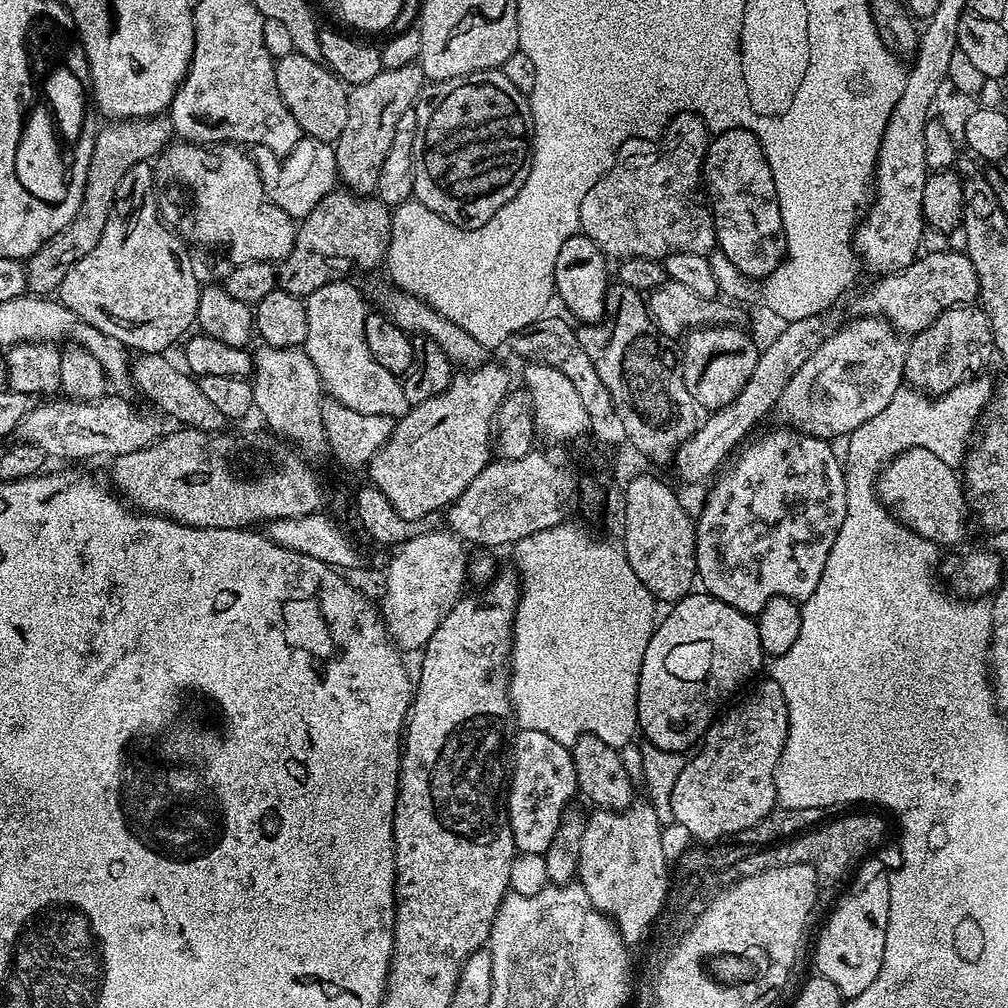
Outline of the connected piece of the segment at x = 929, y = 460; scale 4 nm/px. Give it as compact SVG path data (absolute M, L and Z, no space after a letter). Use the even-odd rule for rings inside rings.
M911 448L892 457L880 470L876 478L876 495L881 504L904 524L910 531L916 532L930 543L943 546L943 544L956 544L964 536L964 516L966 520L966 501L964 499L964 485L957 469L953 465L942 462L936 454L930 454L925 448Z

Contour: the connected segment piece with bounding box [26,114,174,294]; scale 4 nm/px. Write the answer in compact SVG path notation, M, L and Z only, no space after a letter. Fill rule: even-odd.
M164 114L149 116L146 120L117 120L105 125L97 134L96 141L91 141L90 144L92 157L90 166L83 173L86 186L80 203L80 213L34 255L27 257L29 293L52 294L59 289L62 278L66 278L66 273L70 271L70 266L74 266L74 262L82 262L82 258L86 258L86 254L90 254L90 250L98 246L129 170L139 164L149 163L153 159L151 156L159 157L174 136L172 121Z

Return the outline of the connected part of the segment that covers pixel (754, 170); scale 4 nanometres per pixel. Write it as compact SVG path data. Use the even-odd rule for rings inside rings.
M731 128L717 132L708 141L704 155L702 184L706 189L706 200L712 213L712 225L716 231L716 248L726 254L730 262L749 278L765 278L780 264L785 257L783 222L776 201L776 183L770 174L766 154L758 138L745 128Z

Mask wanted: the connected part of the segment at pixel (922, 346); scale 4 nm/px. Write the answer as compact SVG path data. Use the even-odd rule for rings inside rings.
M961 306L946 310L926 330L915 333L908 344L906 354L906 366L904 367L904 379L917 392L923 392L929 397L940 396L943 392L949 392L954 386L963 384L966 380L979 377L980 372L988 364L988 359L993 359L992 327L990 318L986 318L984 309L979 306Z

